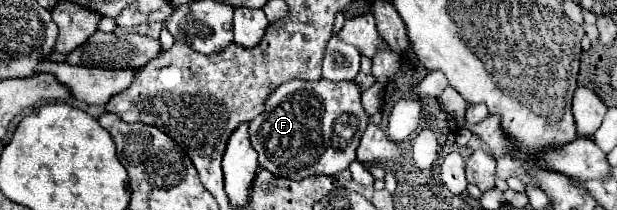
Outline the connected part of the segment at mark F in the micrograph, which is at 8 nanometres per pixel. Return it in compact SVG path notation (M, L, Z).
M290 80L268 96L266 108L250 122L250 140L258 152L258 162L276 176L302 180L312 174L336 176L356 160L356 148L368 126L368 112L360 100L362 88L356 82L326 82L326 80Z

